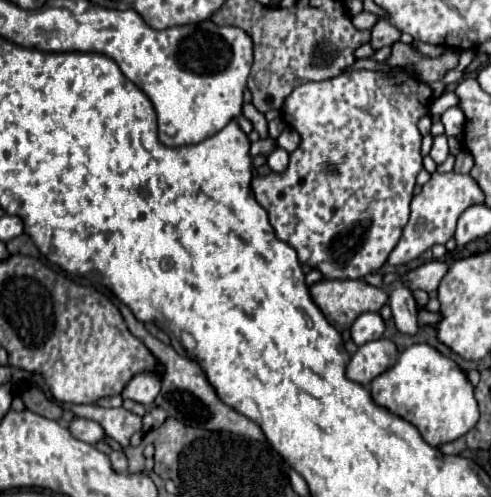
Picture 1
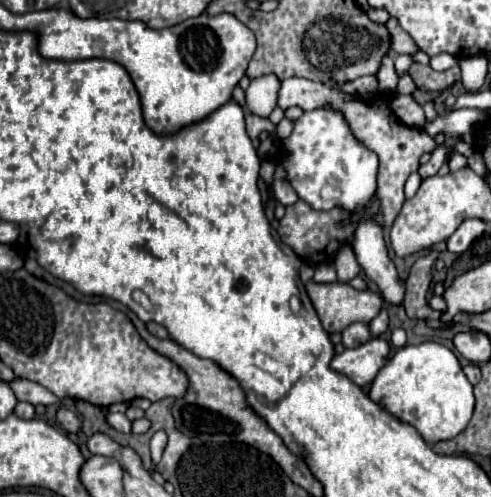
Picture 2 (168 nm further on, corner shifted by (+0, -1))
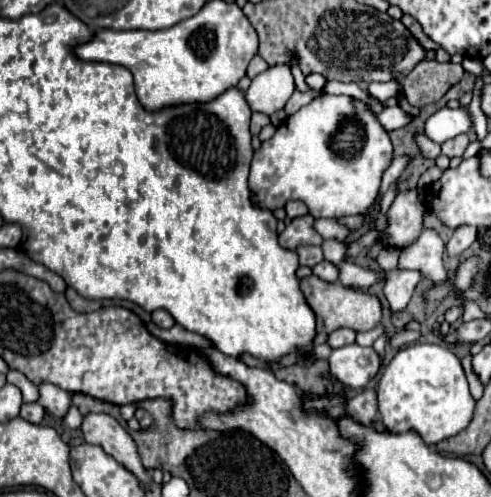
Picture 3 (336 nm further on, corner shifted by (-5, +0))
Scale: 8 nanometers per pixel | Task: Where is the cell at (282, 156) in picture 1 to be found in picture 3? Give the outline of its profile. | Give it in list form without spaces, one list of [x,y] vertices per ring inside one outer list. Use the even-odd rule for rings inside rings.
[[[289,201],[289,203],[285,205],[285,211],[287,211],[287,217],[289,217],[289,219],[303,217],[303,215],[307,215],[307,213],[309,213],[309,211],[307,211],[307,207],[305,207],[301,201]]]

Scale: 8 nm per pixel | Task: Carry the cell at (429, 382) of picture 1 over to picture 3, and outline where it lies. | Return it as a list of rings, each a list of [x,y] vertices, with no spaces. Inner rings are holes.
[[[429,343],[409,345],[393,357],[377,385],[377,403],[381,421],[391,433],[415,431],[429,447],[461,433],[475,409],[461,361],[447,347]]]

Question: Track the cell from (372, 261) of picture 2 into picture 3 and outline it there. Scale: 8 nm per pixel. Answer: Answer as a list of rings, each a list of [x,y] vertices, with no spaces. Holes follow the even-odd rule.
[[[319,95],[297,113],[289,115],[275,131],[275,135],[261,143],[251,161],[249,189],[255,207],[275,211],[289,201],[303,201],[309,213],[319,217],[343,217],[357,213],[371,213],[373,201],[381,187],[383,171],[391,165],[393,143],[389,133],[379,123],[371,107],[347,95]]]

